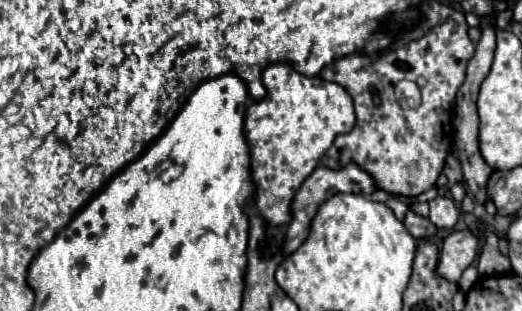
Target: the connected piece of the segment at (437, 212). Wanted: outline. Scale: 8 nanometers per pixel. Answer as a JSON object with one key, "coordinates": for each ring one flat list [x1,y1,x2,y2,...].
{"coordinates":[[436,196,434,200,430,200,430,220,438,228,452,228,458,220,458,210,454,202,446,196]]}

